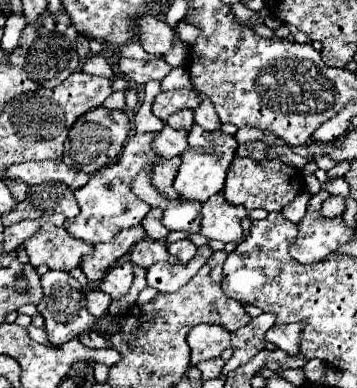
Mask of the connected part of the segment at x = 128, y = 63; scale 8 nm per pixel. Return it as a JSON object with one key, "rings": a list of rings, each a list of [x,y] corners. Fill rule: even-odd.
{"rings":[[[122,58],[119,62],[119,70],[124,76],[136,84],[146,84],[151,80],[161,81],[169,73],[170,66],[163,59],[139,61],[131,58]],[[154,78],[157,79],[148,79]]]}

